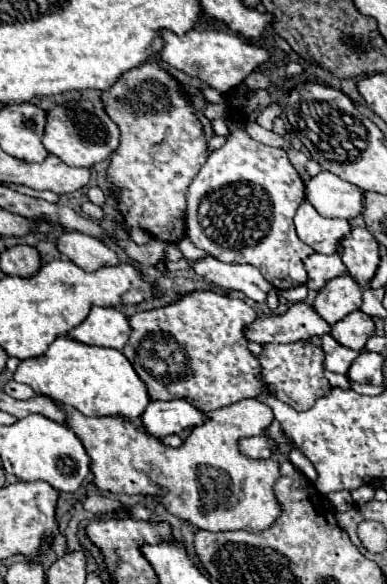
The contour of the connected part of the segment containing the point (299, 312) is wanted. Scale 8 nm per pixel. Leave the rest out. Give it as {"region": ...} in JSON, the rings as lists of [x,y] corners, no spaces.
{"region":[[[293,303],[285,315],[259,317],[251,329],[247,329],[249,341],[257,343],[295,343],[313,335],[321,337],[331,331],[331,325],[317,315],[307,303]]]}

